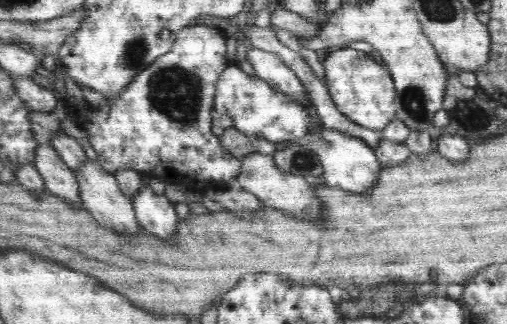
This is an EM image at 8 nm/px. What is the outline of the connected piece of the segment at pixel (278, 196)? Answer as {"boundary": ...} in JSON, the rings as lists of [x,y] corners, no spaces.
{"boundary":[[[255,152],[241,160],[239,174],[234,180],[234,184],[238,188],[252,192],[266,208],[285,210],[291,216],[301,216],[301,218],[315,218],[317,216],[317,208],[321,208],[322,204],[314,194],[315,181],[303,176],[303,174],[281,171],[275,165],[271,155],[265,156],[265,154]]]}

